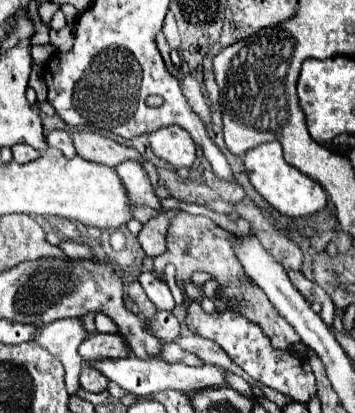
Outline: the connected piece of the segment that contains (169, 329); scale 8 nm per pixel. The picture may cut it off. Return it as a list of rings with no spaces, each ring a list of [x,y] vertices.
[[[158,312],[156,320],[154,322],[146,322],[146,326],[164,344],[166,342],[174,342],[178,338],[178,334],[180,334],[180,324],[178,324],[178,320],[174,318],[172,312]]]

